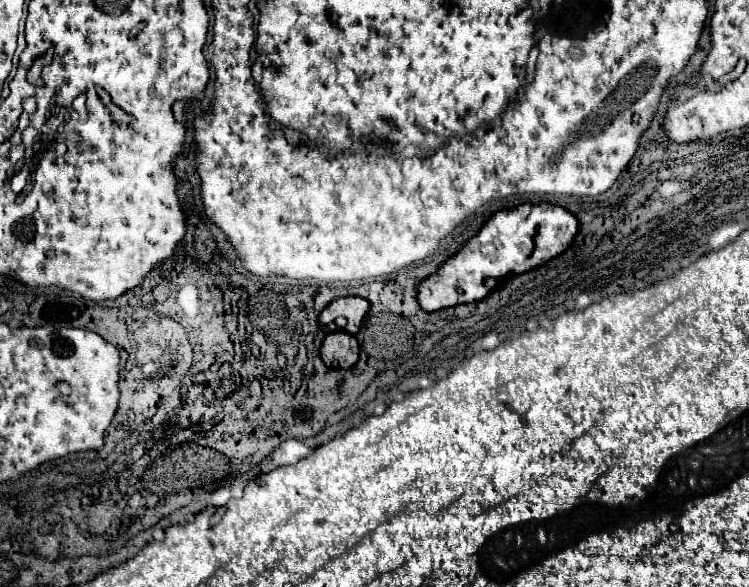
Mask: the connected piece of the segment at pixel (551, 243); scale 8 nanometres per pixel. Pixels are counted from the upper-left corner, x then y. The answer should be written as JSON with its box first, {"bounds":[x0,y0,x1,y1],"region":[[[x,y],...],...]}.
{"bounds":[417,203,577,311],"region":[[[525,203],[511,211],[499,211],[455,257],[451,257],[445,265],[439,267],[435,275],[421,283],[417,299],[425,311],[439,311],[463,303],[477,303],[491,293],[491,289],[485,285],[487,279],[505,281],[509,277],[545,265],[549,259],[567,251],[577,233],[577,217],[557,205]]]}

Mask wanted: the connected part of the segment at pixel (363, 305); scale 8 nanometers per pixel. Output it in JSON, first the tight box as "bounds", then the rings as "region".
{"bounds":[319,297,371,335],"region":[[[341,297],[341,299],[335,299],[331,305],[327,305],[327,309],[323,309],[321,317],[319,317],[319,323],[323,327],[323,331],[333,331],[333,321],[337,317],[345,317],[347,319],[347,327],[345,331],[355,335],[365,319],[365,315],[369,313],[371,309],[371,303],[363,297]]]}

